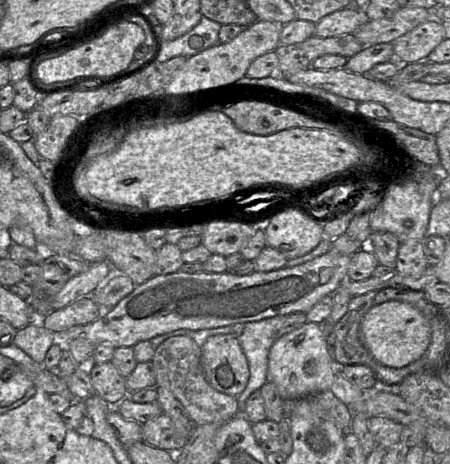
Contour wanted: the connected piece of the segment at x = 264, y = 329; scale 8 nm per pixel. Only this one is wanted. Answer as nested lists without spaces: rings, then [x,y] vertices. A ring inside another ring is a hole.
[[[279,315],[260,321],[245,323],[243,333],[238,337],[250,369],[248,384],[245,390],[237,396],[239,414],[244,408],[248,397],[268,381],[269,350],[277,340],[277,331],[286,318],[287,316]]]

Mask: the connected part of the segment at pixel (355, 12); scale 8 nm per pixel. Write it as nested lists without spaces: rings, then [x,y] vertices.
[[[344,8],[320,19],[315,25],[314,35],[326,38],[352,34],[367,21],[369,19],[363,10]]]

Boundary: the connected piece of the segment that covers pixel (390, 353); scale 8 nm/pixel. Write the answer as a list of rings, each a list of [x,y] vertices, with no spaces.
[[[397,300],[373,305],[364,315],[361,331],[365,344],[379,363],[402,368],[422,357],[431,337],[429,320],[414,306]]]

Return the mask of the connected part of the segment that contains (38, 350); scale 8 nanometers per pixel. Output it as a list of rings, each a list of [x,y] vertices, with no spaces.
[[[34,320],[17,330],[13,343],[36,363],[43,364],[48,350],[58,339],[58,335],[47,330],[38,320]]]

